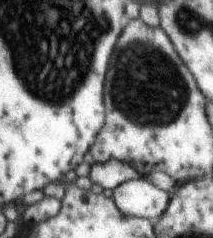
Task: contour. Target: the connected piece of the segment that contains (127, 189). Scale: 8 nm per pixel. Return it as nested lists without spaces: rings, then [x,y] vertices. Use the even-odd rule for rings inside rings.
[[[142,176],[123,182],[114,189],[113,197],[126,215],[144,217],[152,222],[158,221],[166,212],[172,198],[168,191],[150,184]]]

